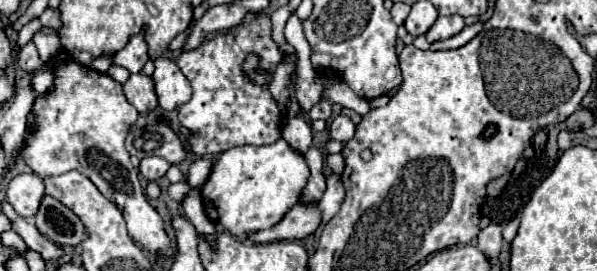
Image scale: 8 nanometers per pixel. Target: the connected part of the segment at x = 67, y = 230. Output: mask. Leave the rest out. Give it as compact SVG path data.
M50 195L42 197L40 209L36 213L36 227L44 237L62 247L76 247L84 239L82 221L68 207L64 207L58 199Z

